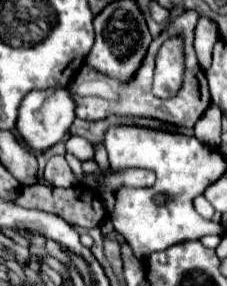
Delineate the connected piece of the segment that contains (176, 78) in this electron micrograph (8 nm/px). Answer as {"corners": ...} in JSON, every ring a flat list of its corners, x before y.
{"corners":[[170,39,160,47,158,57,156,57,152,87,154,95,160,97,160,99,168,99,168,97,176,95,180,85,182,85,182,73,184,73,182,41,180,39]]}

